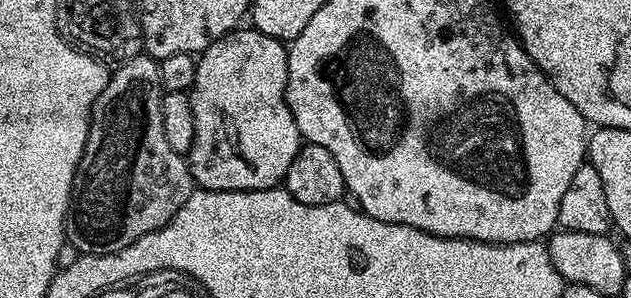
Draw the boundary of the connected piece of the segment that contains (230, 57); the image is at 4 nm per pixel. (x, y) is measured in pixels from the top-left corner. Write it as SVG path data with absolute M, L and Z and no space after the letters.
M238 27L221 37L197 57L197 74L191 90L195 139L187 160L189 173L202 189L247 191L275 189L284 182L291 159L301 150L303 138L285 101L289 51L282 42L252 27Z

